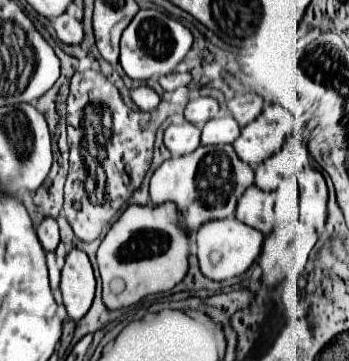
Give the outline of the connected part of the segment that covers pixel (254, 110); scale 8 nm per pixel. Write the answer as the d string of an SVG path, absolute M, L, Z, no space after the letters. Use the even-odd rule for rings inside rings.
M253 92L235 94L235 98L229 100L229 110L231 110L233 118L237 118L237 122L241 122L241 126L247 126L261 114L263 104L265 104L263 98Z

